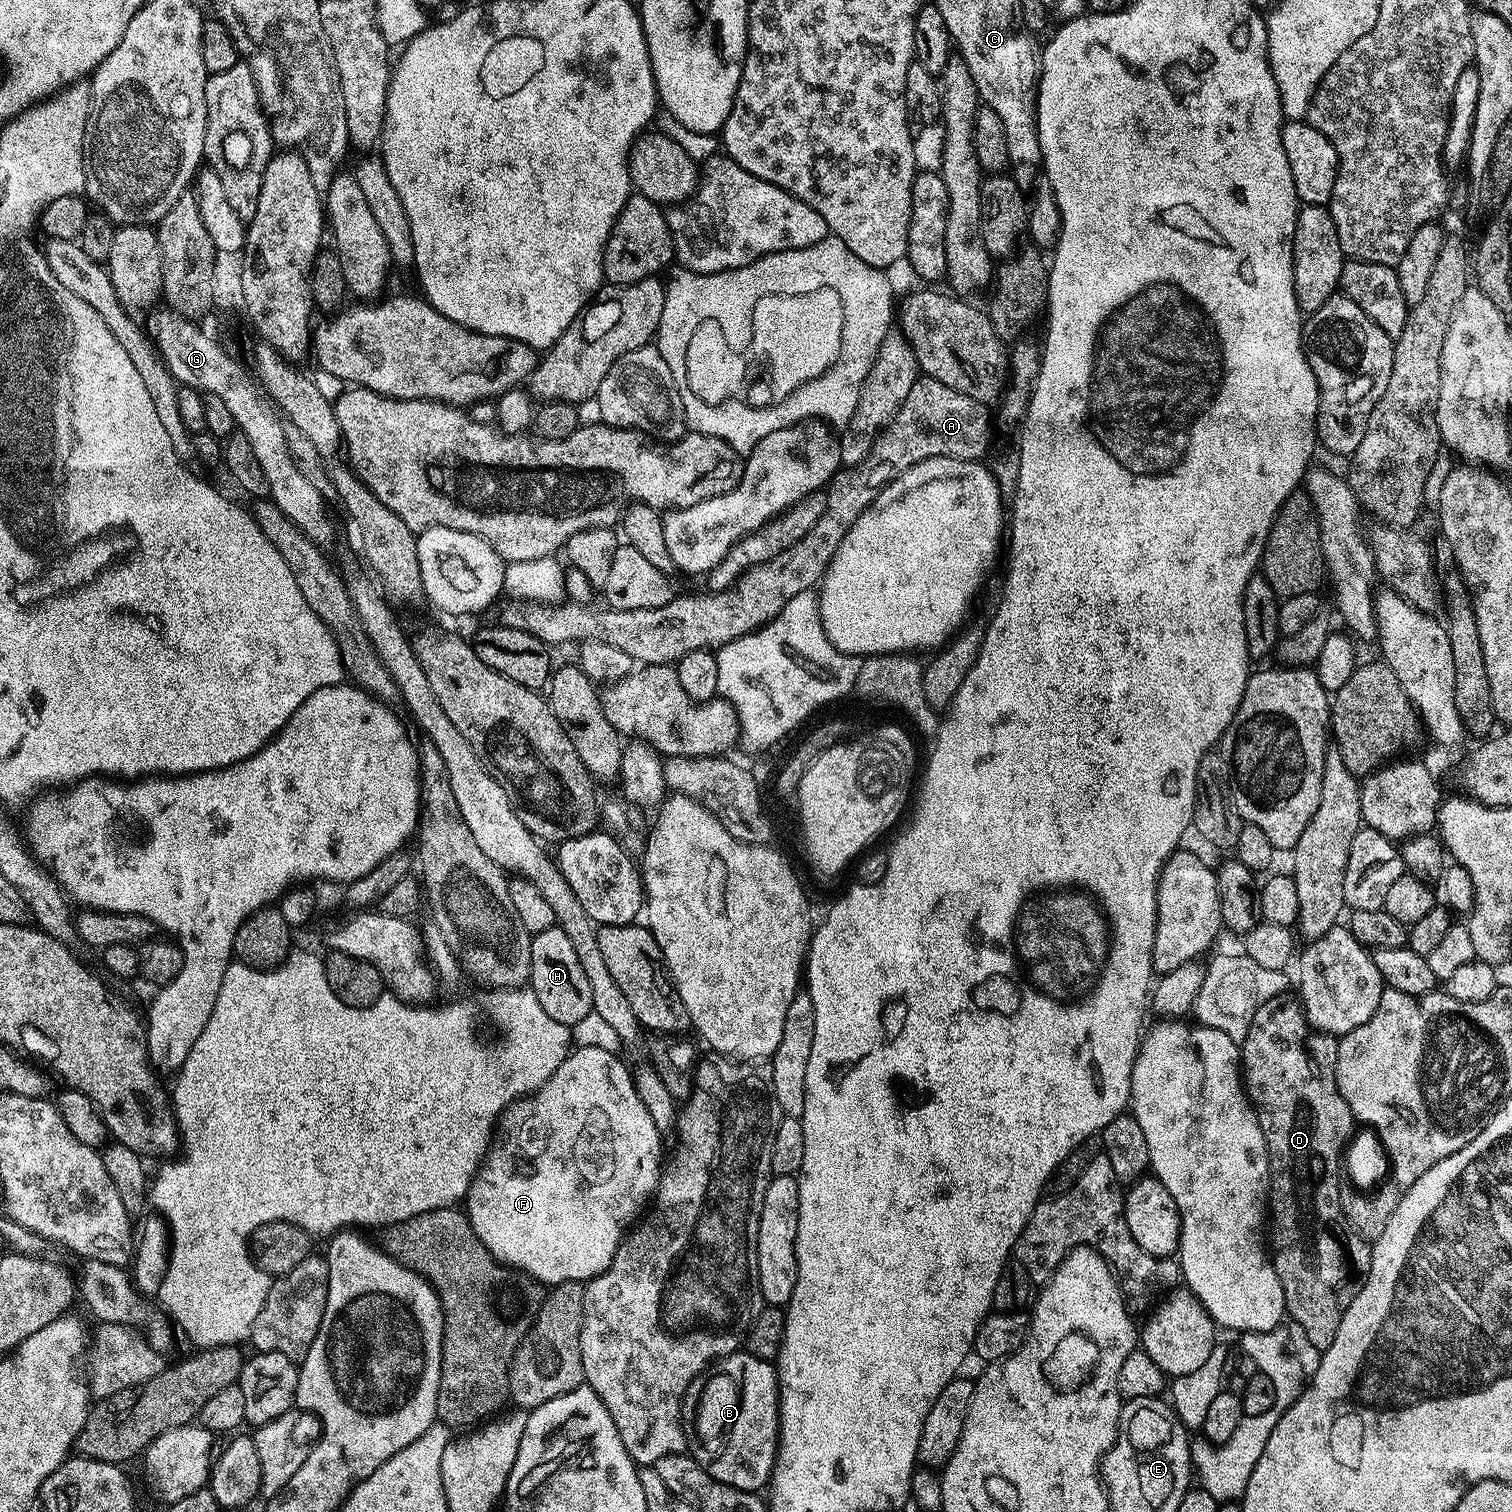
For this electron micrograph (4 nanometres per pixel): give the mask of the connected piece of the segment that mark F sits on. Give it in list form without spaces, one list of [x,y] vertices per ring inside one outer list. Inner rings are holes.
[[[577,1047],[569,1052],[568,1057],[562,1062],[562,1066],[558,1066],[558,1070],[554,1070],[554,1074],[550,1074],[548,1081],[538,1091],[524,1097],[523,1100],[508,1105],[498,1121],[499,1139],[489,1147],[488,1155],[484,1163],[481,1164],[480,1171],[477,1172],[471,1186],[468,1187],[466,1215],[474,1234],[478,1234],[482,1246],[486,1246],[490,1255],[501,1264],[507,1264],[509,1268],[518,1268],[545,1286],[565,1284],[571,1280],[587,1282],[603,1274],[610,1266],[620,1245],[622,1239],[620,1224],[629,1223],[628,1225],[631,1225],[649,1207],[650,1201],[656,1195],[656,1186],[660,1183],[662,1175],[660,1135],[662,1132],[657,1127],[654,1118],[650,1116],[642,1098],[639,1097],[633,1073],[628,1073],[627,1066],[619,1060],[620,1058],[617,1053],[608,1053],[606,1050],[592,1048]]]

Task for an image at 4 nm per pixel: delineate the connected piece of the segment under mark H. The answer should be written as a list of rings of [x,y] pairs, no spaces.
[[[553,926],[550,930],[542,930],[533,935],[528,978],[532,993],[538,1002],[542,1002],[542,1010],[546,1010],[554,1022],[573,1026],[593,1012],[590,982],[582,970],[582,962],[578,962],[578,954],[574,954],[570,938],[566,938],[566,930]]]

